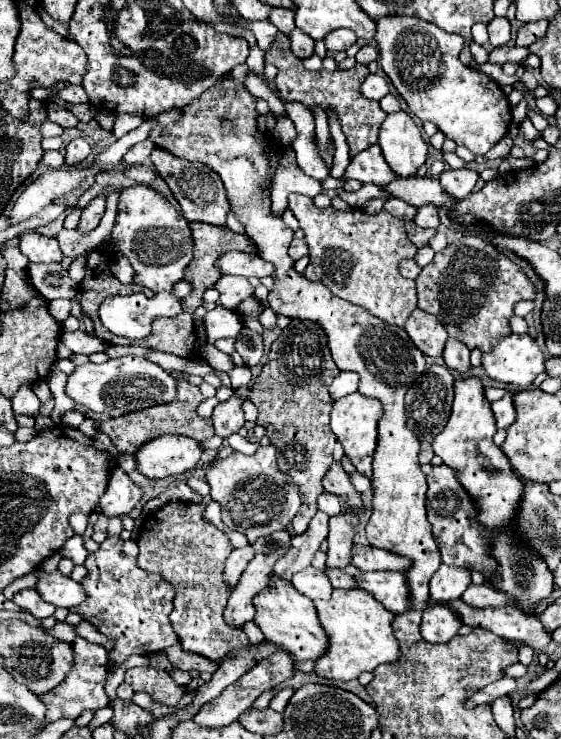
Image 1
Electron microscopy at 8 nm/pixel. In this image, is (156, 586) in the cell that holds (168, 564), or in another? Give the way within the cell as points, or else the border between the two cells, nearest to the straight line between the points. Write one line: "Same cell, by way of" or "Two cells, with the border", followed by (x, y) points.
Two cells, with the border (137, 543), (139, 553), (136, 565), (148, 573), (161, 575), (168, 583), (172, 583), (175, 587), (173, 611), (170, 613), (169, 618), (178, 637)

